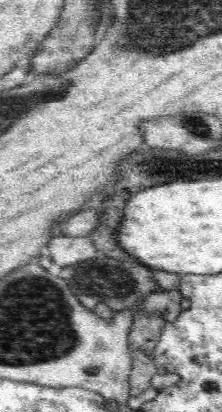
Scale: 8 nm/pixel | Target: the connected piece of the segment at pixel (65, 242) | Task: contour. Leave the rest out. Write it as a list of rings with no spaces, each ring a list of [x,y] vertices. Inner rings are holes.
[[[54,237],[52,243],[48,243],[48,251],[56,265],[66,267],[76,261],[87,260],[99,255],[96,246],[90,238],[84,237]]]

